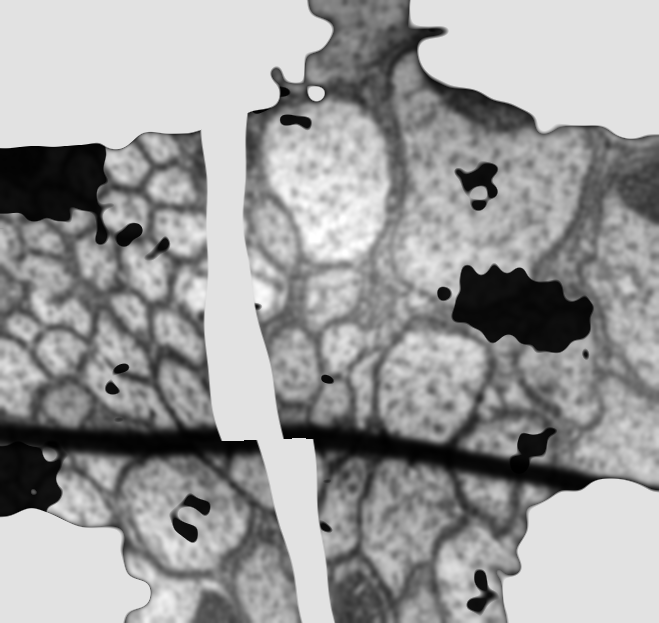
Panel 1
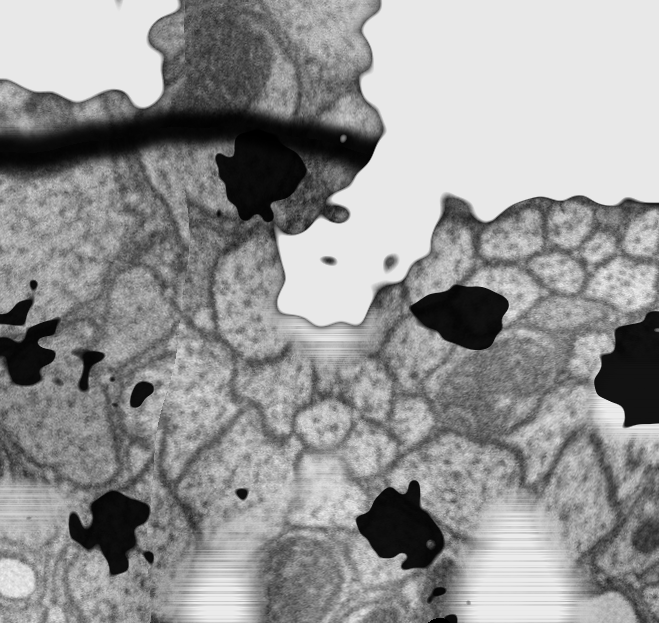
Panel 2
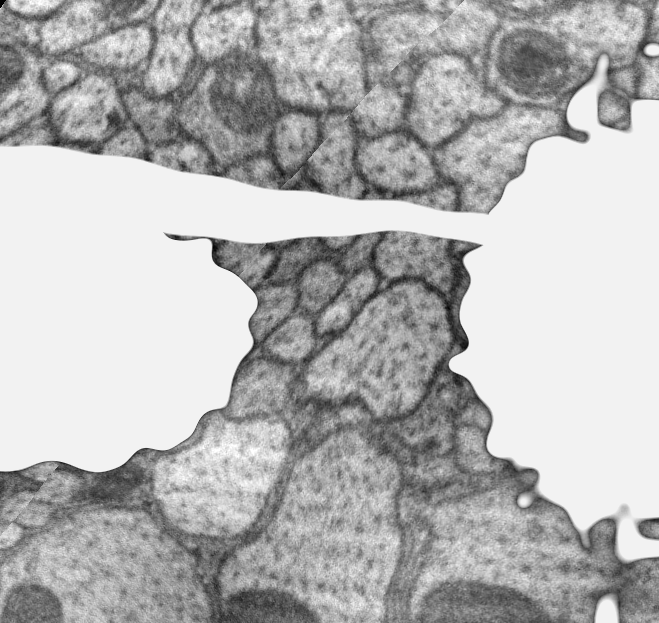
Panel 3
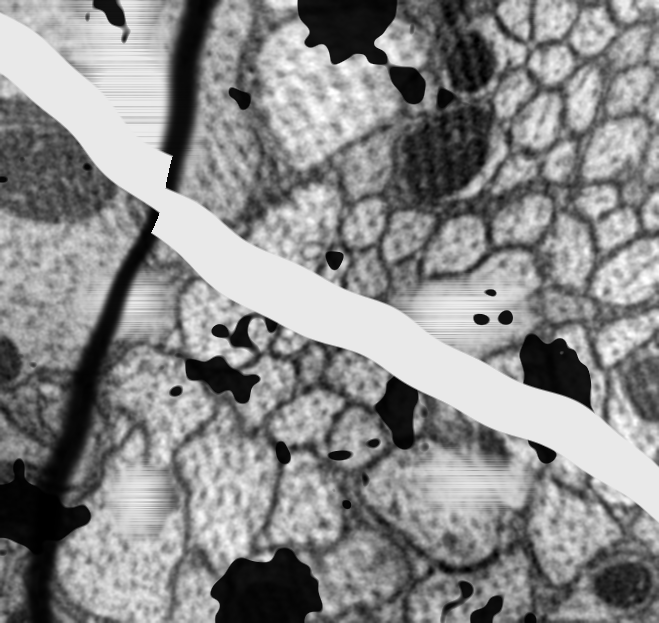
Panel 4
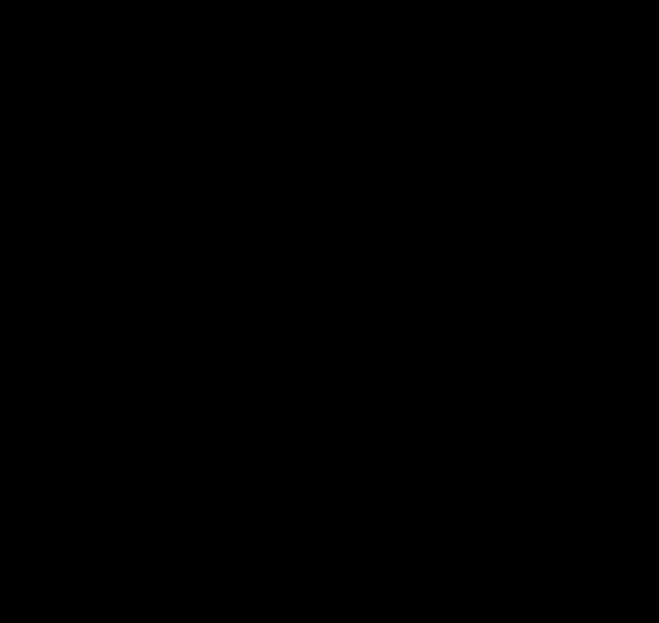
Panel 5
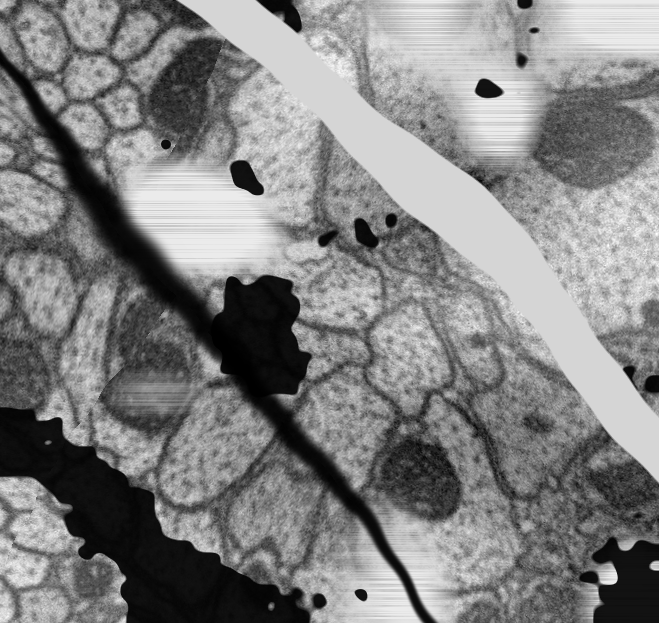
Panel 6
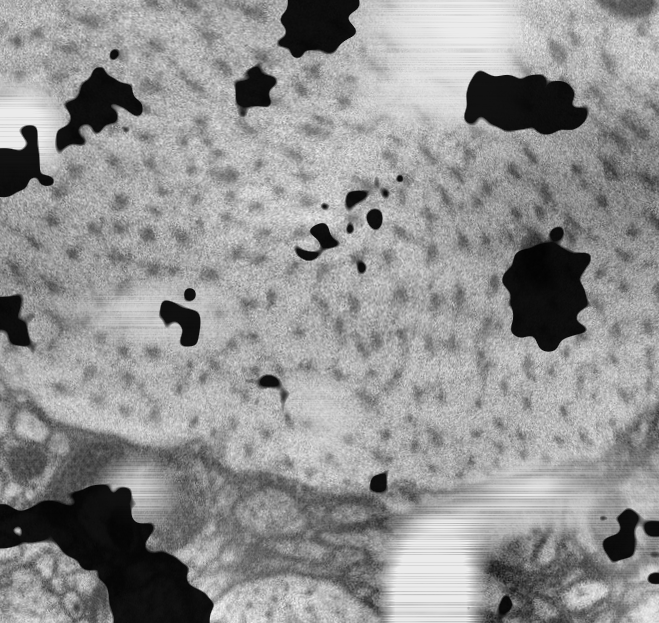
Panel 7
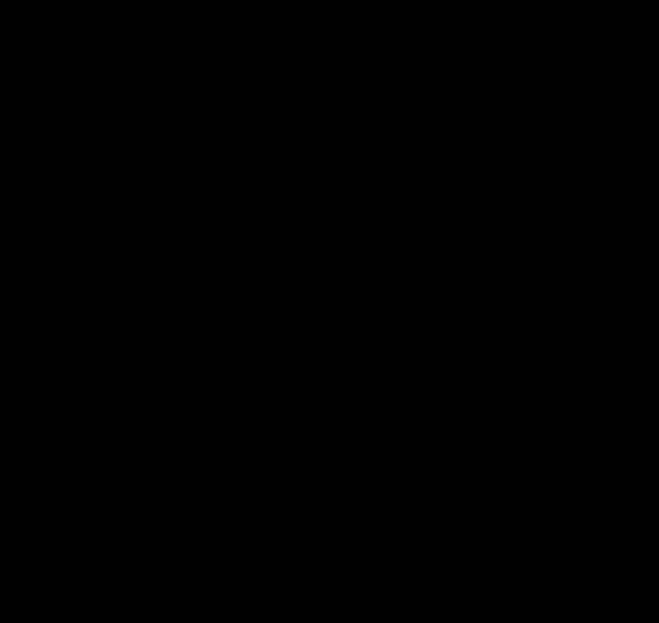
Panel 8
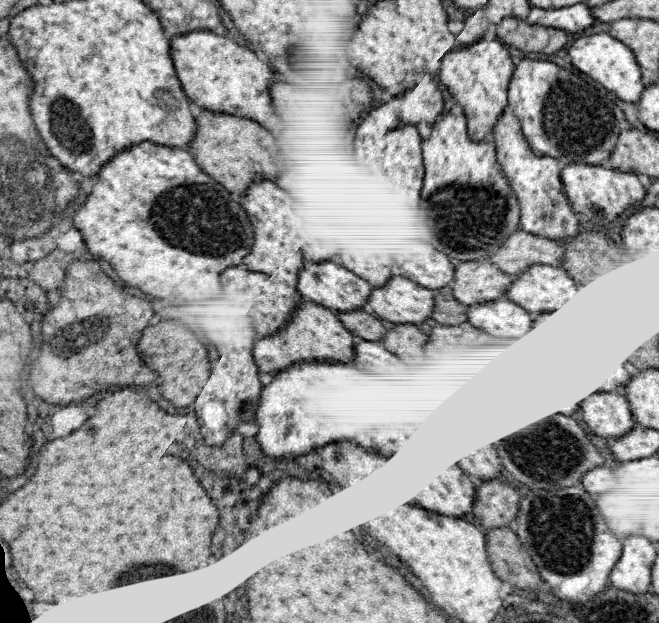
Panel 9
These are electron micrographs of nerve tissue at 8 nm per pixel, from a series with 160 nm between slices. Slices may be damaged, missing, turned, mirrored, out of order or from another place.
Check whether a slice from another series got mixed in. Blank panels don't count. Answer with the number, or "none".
7

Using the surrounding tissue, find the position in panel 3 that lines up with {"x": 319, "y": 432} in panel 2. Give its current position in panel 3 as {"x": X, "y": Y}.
{"x": 429, "y": 143}

